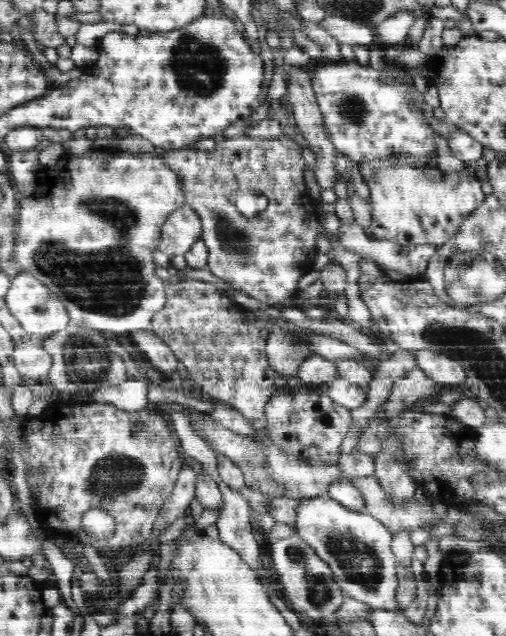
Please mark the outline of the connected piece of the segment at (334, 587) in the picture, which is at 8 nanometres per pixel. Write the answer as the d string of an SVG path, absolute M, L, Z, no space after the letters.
M298 535L278 539L269 544L273 567L277 569L279 581L283 585L282 592L291 601L293 612L305 613L315 620L326 620L335 615L343 606L343 590L334 580L331 568L323 561L313 548L308 547Z

